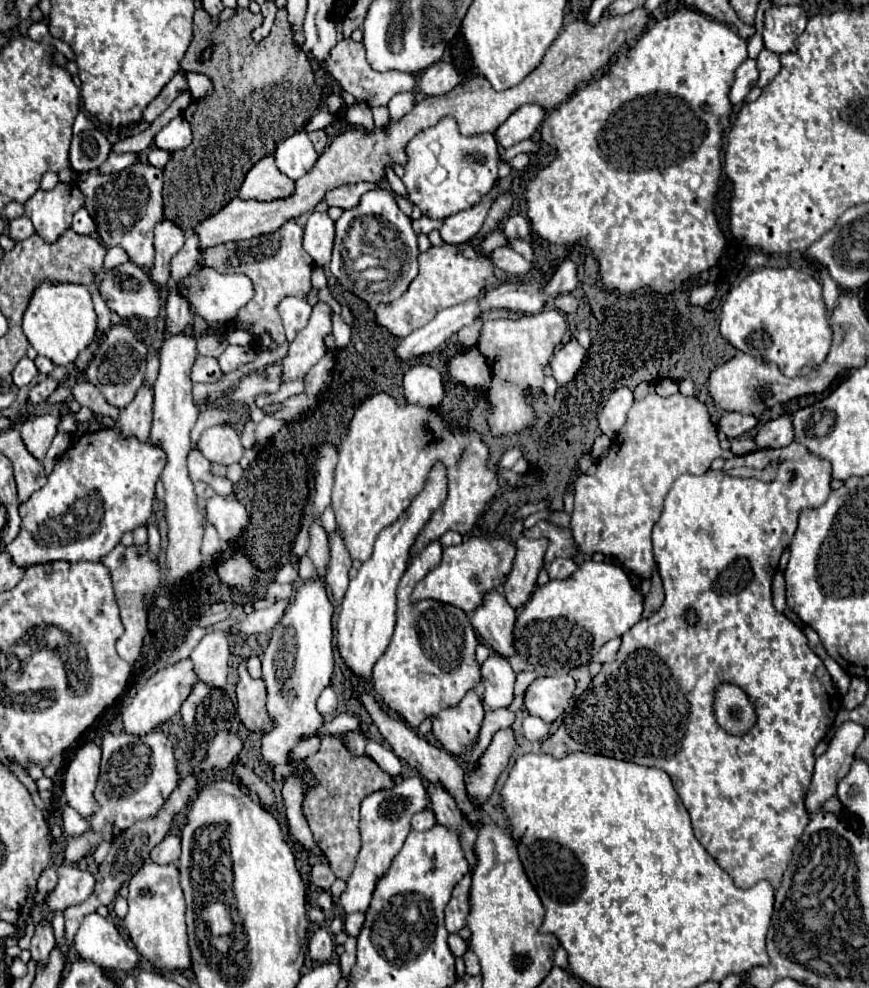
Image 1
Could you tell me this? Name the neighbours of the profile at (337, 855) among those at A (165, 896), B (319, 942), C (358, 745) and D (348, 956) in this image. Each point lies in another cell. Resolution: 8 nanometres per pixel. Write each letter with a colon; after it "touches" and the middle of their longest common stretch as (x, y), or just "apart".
A: apart
B: apart
C: touches (352, 752)
D: apart

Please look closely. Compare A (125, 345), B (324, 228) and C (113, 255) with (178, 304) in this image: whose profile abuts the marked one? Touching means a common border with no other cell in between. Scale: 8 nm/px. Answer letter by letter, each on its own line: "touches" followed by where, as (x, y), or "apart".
A: apart
B: apart
C: apart

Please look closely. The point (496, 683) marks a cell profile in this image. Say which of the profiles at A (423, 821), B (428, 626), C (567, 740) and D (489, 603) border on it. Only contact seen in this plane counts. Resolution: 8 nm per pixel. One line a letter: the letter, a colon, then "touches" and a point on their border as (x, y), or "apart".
A: apart
B: touches (481, 673)
C: apart
D: touches (501, 655)

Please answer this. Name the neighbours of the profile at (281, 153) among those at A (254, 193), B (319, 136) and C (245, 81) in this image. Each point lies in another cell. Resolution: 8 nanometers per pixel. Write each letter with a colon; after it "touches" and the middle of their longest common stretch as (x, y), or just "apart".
A: touches (281, 171)
B: touches (312, 144)
C: touches (284, 139)

